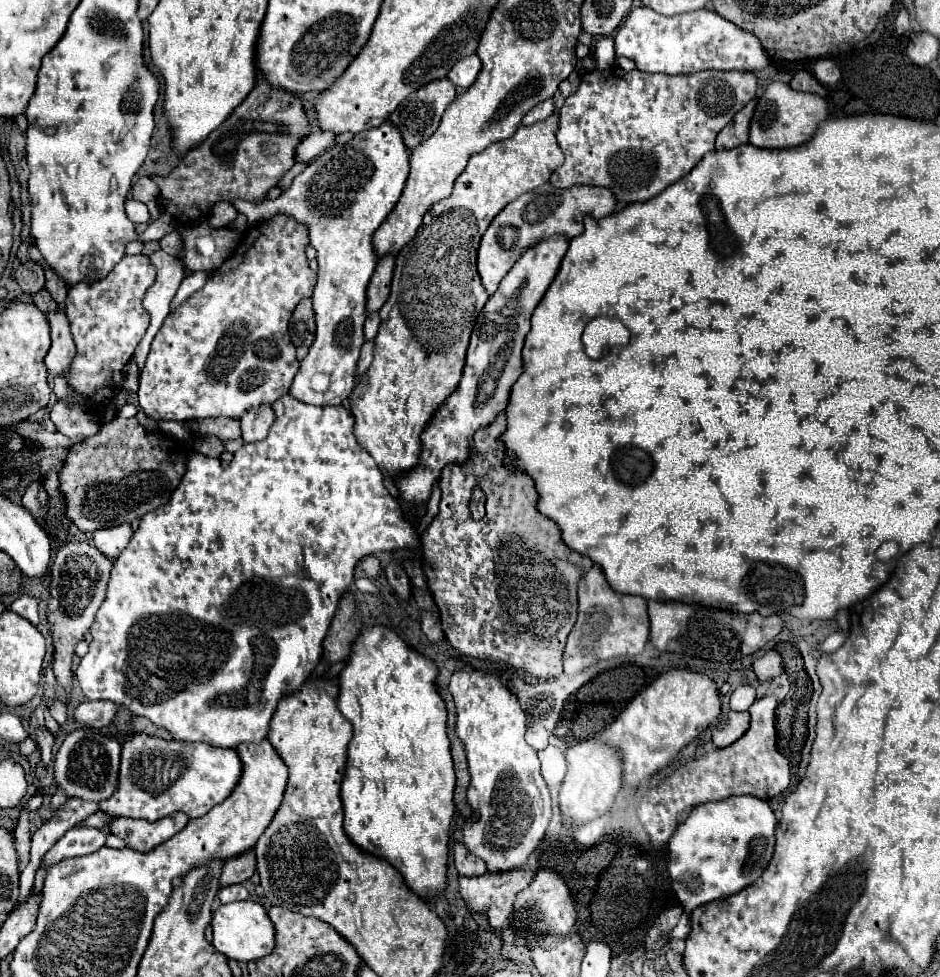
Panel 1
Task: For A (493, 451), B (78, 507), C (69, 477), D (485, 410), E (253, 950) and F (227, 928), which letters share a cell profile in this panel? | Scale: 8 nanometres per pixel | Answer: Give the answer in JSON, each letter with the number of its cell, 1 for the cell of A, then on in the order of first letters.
{"A":1,"B":2,"C":2,"D":3,"E":4,"F":4}

